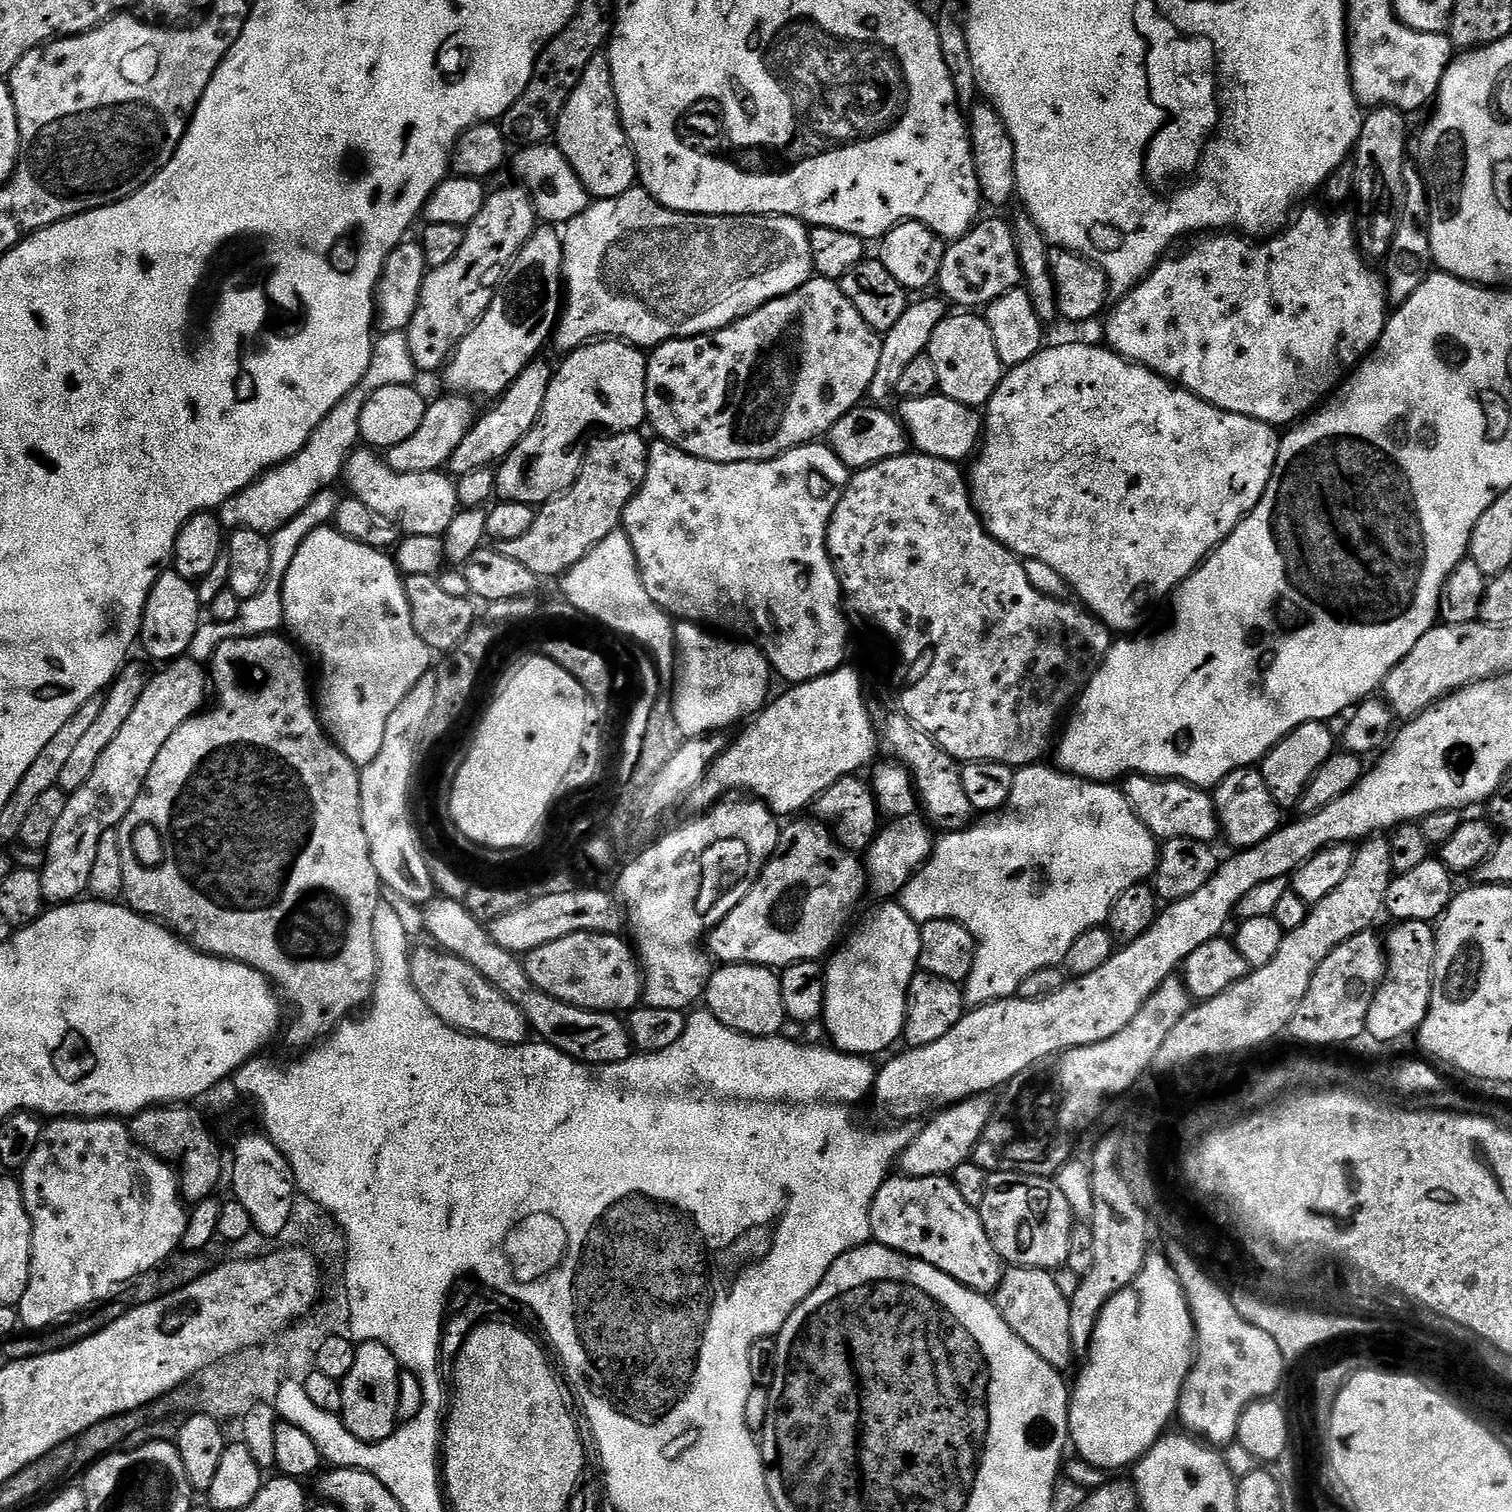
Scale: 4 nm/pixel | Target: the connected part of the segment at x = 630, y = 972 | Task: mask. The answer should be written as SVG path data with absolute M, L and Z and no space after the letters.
M601 932L570 934L527 953L524 969L537 988L562 1002L595 1012L627 1014L644 999L644 974L633 945L625 940Z

